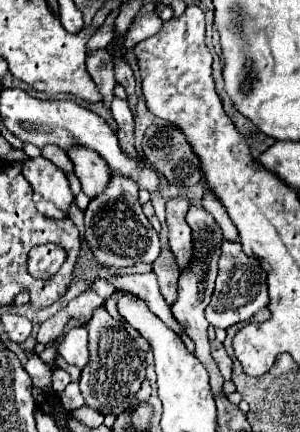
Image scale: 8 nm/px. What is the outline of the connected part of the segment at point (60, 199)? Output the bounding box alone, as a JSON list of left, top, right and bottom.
[23,158,75,214]

